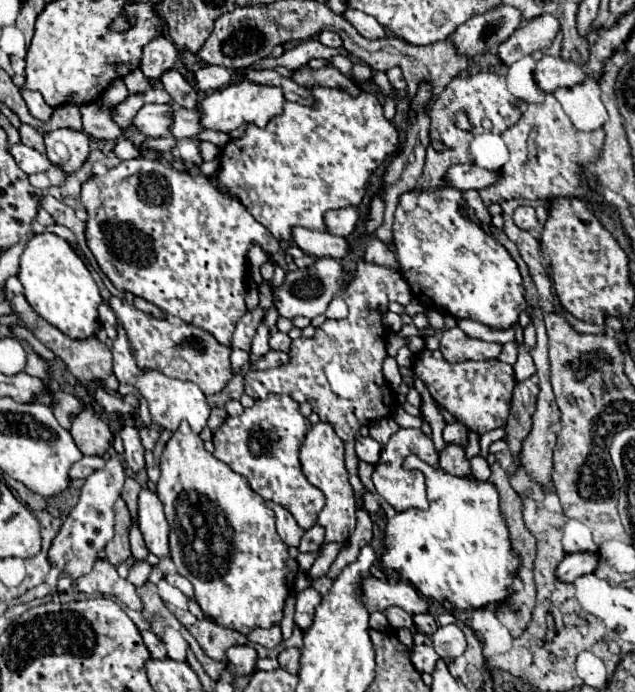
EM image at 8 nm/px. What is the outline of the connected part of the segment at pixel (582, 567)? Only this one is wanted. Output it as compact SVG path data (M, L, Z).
M574 552L566 554L566 558L558 564L556 576L564 582L574 582L578 576L594 572L600 562L598 552Z

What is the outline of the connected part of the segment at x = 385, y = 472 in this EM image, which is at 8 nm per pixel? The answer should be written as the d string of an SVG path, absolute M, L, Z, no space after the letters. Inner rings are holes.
M400 428L390 440L388 444L382 448L380 452L380 460L374 466L374 474L372 474L372 482L378 490L378 494L392 504L396 510L406 510L406 508L428 508L428 500L426 500L426 486L424 486L424 476L422 472L412 472L412 470L404 470L402 468L402 460L410 454L420 456L422 460L426 460L430 466L438 466L438 452L432 444L432 440L428 436L422 434L422 430L416 428Z

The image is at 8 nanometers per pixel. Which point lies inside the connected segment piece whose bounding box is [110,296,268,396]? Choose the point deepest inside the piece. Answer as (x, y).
(184, 351)

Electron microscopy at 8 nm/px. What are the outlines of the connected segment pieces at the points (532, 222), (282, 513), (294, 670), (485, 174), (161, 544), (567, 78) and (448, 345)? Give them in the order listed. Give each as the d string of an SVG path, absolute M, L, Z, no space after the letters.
M520 206L516 208L514 212L514 222L518 228L522 230L532 230L538 226L538 218L536 218L536 212L532 206Z
M272 500L266 502L266 506L276 512L276 528L278 528L280 538L282 538L288 546L298 546L300 536L302 536L302 530L298 528L294 516L290 516L290 512L286 512L286 508L282 508L280 504L274 504Z
M286 648L278 654L278 662L280 662L280 668L284 668L286 672L290 674L298 674L300 670L300 650L298 648Z
M456 164L446 174L450 184L458 190L472 190L472 188L482 190L498 182L498 176L500 176L500 170L478 168L476 164Z
M142 488L138 498L138 522L148 550L158 558L168 556L168 522L162 502L148 488Z
M544 56L542 60L538 60L534 76L538 88L544 92L554 92L564 86L576 86L586 78L584 70L578 64L554 56Z
M458 326L442 332L442 338L440 338L440 352L448 362L494 360L500 354L500 350L502 350L502 344L470 338Z

